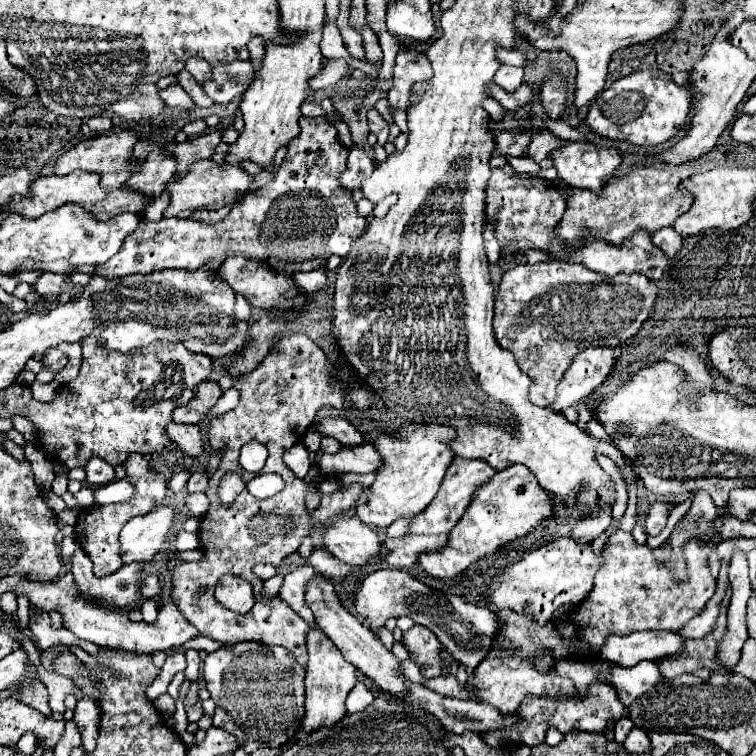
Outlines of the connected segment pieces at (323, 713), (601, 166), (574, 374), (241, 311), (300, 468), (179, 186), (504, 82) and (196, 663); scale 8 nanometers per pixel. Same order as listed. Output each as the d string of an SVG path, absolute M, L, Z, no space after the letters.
M320 630L308 632L308 666L306 666L306 714L302 720L302 732L312 734L320 728L330 728L346 716L346 696L356 684L356 668L348 664L340 650Z
M572 142L560 146L550 154L558 176L572 188L600 193L614 170L620 166L622 156L614 148L596 148L588 142Z
M586 348L576 354L572 366L564 372L556 388L556 400L548 408L552 412L562 412L586 398L610 374L616 360L614 354L614 348Z
M236 296L234 316L236 316L240 322L248 322L248 320L250 320L250 304L248 304L242 296Z
M296 442L292 448L288 448L284 452L284 464L298 476L298 478L304 478L310 470L310 454L308 450L304 448L302 442Z
M198 160L188 166L186 176L166 184L166 192L170 194L170 204L166 208L166 216L190 218L196 210L218 210L222 206L230 206L236 202L240 192L244 192L248 188L250 182L252 182L252 178L242 168L236 168L236 166L222 168L220 164L214 164L212 160Z
M502 66L500 72L496 72L496 84L502 86L504 90L508 90L508 92L514 92L522 84L522 76L524 76L522 68Z
M186 650L186 660L188 660L188 666L184 670L184 676L186 676L186 680L194 682L200 676L200 656L198 656L198 650Z

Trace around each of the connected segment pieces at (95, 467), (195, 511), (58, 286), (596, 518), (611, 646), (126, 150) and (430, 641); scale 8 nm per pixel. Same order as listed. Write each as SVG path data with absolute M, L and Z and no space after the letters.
M100 458L88 460L88 464L84 466L84 472L86 472L86 482L88 484L104 486L104 484L114 480L114 468L108 462L100 460Z
M194 492L194 494L188 494L186 496L186 508L188 512L192 512L192 516L200 518L204 516L204 512L208 510L208 498L204 492Z
M46 272L46 274L42 274L42 278L34 284L34 288L36 288L40 294L60 294L60 292L70 292L70 290L74 290L74 284L70 282L70 278L64 278L62 274Z
M602 504L598 510L576 520L574 528L568 532L568 538L576 538L578 542L586 544L598 538L610 524L612 524L612 504Z
M644 630L628 636L608 636L600 658L618 666L636 666L642 660L660 660L682 650L686 638L668 630Z
M116 132L116 134L102 134L84 142L78 142L74 148L70 148L66 154L62 154L54 164L54 174L64 176L72 170L86 170L100 176L102 188L120 188L126 176L130 176L130 156L134 150L134 144L138 142L134 132Z
M416 624L408 632L402 634L402 644L406 646L406 650L410 654L410 660L420 668L424 678L440 676L442 644L434 636L434 632L428 632L428 628Z

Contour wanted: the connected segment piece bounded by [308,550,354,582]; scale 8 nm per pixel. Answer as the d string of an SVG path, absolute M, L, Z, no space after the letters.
M314 550L308 562L314 566L316 572L320 572L320 574L324 574L324 576L328 576L328 578L334 578L334 580L340 578L340 580L336 580L336 582L342 582L344 578L348 578L348 576L354 572L352 566L336 560L336 558L334 558L330 552L326 552L326 550Z

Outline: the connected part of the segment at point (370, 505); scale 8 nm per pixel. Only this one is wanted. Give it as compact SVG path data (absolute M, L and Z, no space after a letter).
M408 424L404 426L402 432L392 434L392 436L380 436L374 446L380 452L380 460L384 460L384 466L380 466L380 472L376 472L374 484L360 494L360 500L356 500L356 518L370 528L388 528L392 522L398 518L410 518L414 514L420 514L436 496L440 482L446 474L446 468L454 460L452 450L448 444L454 440L454 432L450 426L438 426L438 424Z

